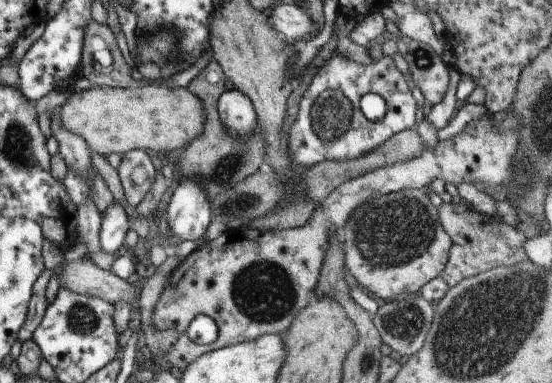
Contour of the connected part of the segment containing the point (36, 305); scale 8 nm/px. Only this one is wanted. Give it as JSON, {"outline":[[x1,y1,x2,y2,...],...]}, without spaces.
{"outline":[[44,268,38,279,34,282,32,288,32,297,29,303,24,325,20,328,17,339,24,344,28,340,32,340,33,331,40,325,43,315,45,314,48,301,46,300,46,287,53,274,53,270]]}

